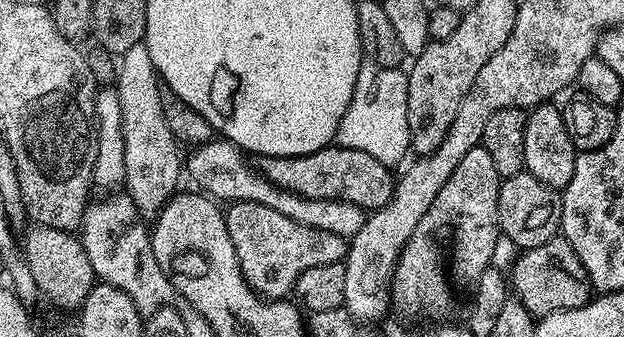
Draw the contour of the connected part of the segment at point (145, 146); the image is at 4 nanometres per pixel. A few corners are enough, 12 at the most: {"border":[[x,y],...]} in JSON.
{"border":[[145,42],[118,60],[125,194],[157,216],[180,144]]}

